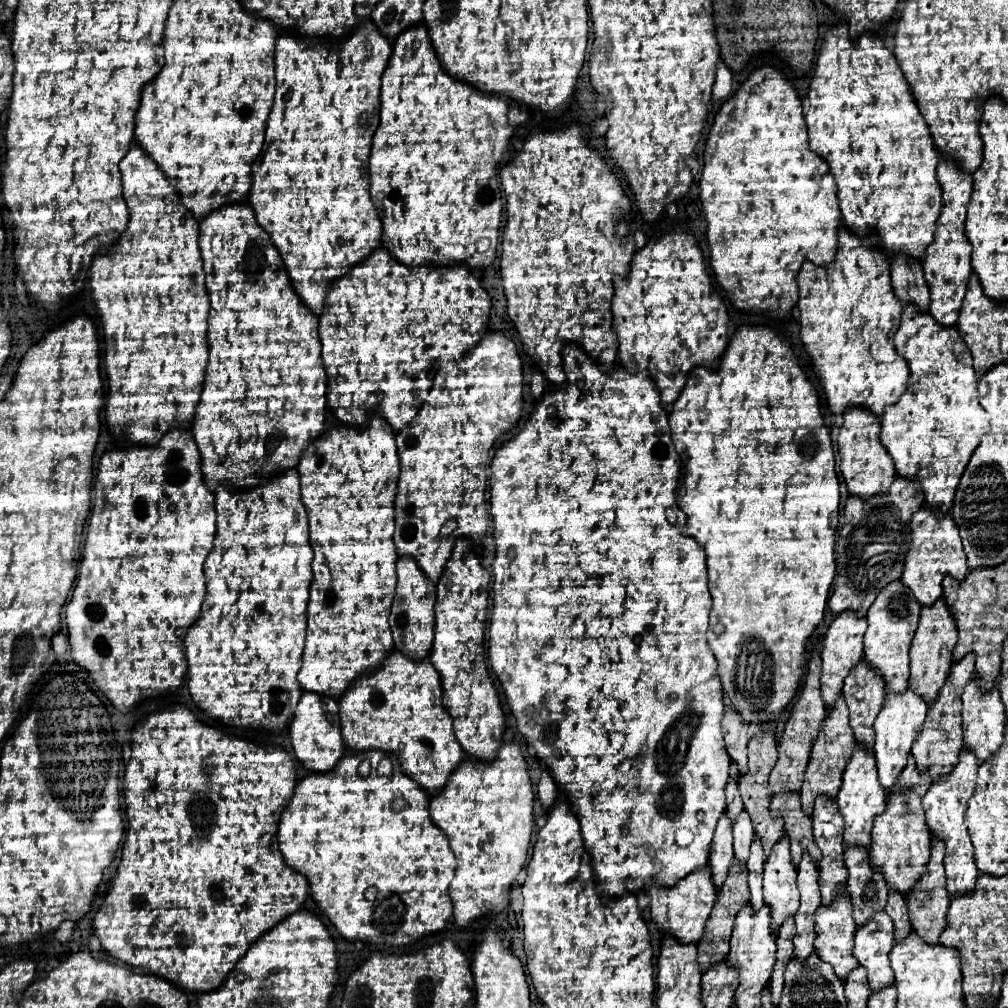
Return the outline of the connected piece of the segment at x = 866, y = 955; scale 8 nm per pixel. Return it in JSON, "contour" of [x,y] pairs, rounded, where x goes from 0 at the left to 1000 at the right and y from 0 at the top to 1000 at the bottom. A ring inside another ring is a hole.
{"contour":[[[875,903],[867,911],[849,923],[847,950],[861,964],[861,976],[865,984],[879,980],[887,974],[883,960],[883,940],[887,938],[887,917],[885,911]]]}

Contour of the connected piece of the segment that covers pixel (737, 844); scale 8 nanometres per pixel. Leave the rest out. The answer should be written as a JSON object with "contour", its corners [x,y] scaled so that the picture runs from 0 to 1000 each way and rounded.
{"contour":[[[740,806],[732,810],[726,823],[728,823],[728,847],[730,847],[728,851],[732,853],[732,857],[736,857],[736,861],[740,861],[740,853],[744,849],[744,837],[748,833],[748,821]]]}

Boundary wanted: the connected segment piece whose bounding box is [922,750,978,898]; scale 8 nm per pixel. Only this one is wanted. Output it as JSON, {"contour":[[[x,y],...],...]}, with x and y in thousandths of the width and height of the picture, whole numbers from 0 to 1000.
{"contour":[[[954,744],[950,758],[946,760],[946,766],[933,776],[927,776],[923,784],[919,786],[915,798],[919,806],[919,819],[923,823],[925,831],[931,831],[938,839],[938,849],[937,849],[937,861],[938,861],[938,883],[942,891],[960,887],[968,881],[968,871],[970,871],[970,861],[966,857],[966,841],[962,837],[962,829],[958,825],[956,817],[956,806],[962,790],[966,788],[966,778],[968,778],[968,768],[970,768],[970,754],[964,746]]]}

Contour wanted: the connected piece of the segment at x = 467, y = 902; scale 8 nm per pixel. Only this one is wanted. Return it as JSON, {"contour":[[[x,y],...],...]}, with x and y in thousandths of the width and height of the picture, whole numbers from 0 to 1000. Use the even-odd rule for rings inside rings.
{"contour":[[[504,736],[496,742],[494,752],[486,758],[460,752],[448,766],[442,782],[427,794],[427,812],[444,829],[446,841],[452,849],[452,869],[446,877],[446,891],[450,895],[450,913],[456,921],[466,921],[482,907],[498,907],[506,899],[506,881],[512,877],[512,869],[522,857],[526,833],[528,833],[528,800],[530,784],[524,770],[524,758],[512,736]]]}

